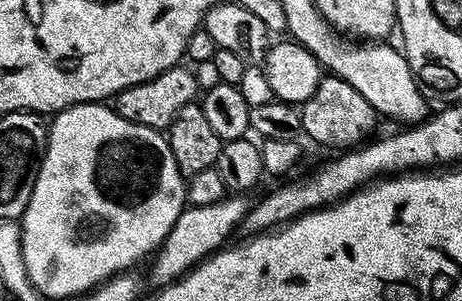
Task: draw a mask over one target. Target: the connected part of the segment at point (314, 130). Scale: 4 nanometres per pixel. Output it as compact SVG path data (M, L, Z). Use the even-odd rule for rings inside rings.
M331 73L321 78L318 89L314 89L314 97L299 104L298 110L301 132L324 147L340 147L336 149L352 149L363 144L373 134L371 131L378 122L376 110L370 105L370 101L366 101L366 97L362 97L362 93L354 89L354 85Z

